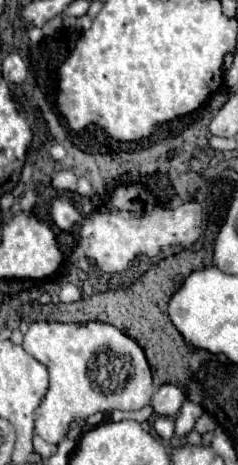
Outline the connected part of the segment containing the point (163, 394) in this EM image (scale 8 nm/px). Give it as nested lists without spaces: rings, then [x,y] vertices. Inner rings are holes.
[[[177,384],[161,386],[151,398],[151,406],[159,416],[175,416],[181,410],[183,402],[185,402],[185,392],[183,388],[177,388]]]

